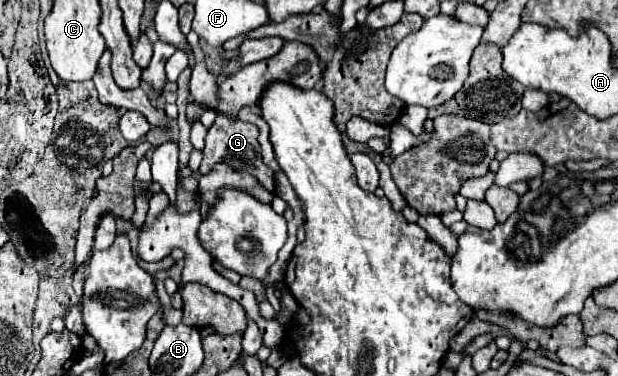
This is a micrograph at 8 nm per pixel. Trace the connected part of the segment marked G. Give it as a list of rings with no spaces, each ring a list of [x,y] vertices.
[[[222,114],[216,116],[216,120],[214,120],[214,124],[208,130],[208,136],[206,136],[206,148],[204,148],[204,160],[202,160],[202,166],[200,166],[200,174],[210,172],[220,162],[226,162],[234,170],[250,172],[266,190],[274,192],[274,172],[268,166],[264,166],[264,162],[262,162],[260,144],[258,144],[258,126],[256,124],[230,120]]]

